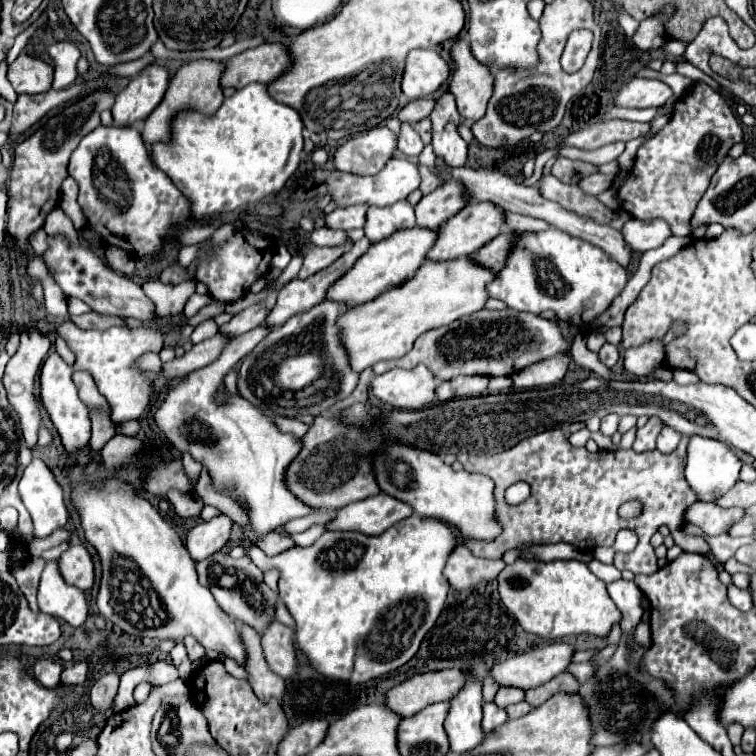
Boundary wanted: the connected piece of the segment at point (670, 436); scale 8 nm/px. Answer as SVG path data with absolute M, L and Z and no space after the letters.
M664 426L662 432L660 432L660 436L658 436L658 446L656 446L656 448L658 448L660 452L668 454L668 452L672 452L672 448L678 446L678 442L680 442L680 432L676 432L674 428Z

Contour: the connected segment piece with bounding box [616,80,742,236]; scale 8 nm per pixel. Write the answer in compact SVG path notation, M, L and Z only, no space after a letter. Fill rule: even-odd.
M694 80L690 90L678 98L670 122L656 136L640 144L634 164L616 194L618 206L634 218L642 218L642 220L662 218L668 222L674 236L686 236L690 230L690 218L696 210L698 200L706 192L712 174L716 172L718 164L722 164L722 160L726 158L734 142L740 142L740 140L742 140L742 124L738 116L732 112L732 108L728 106L728 102L716 90L712 90L706 82Z

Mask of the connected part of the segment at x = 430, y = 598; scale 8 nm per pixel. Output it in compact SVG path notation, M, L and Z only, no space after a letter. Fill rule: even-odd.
M412 514L380 536L366 536L360 532L324 532L306 548L294 546L268 558L254 546L248 556L262 572L272 568L280 572L280 600L288 606L296 622L296 642L308 664L322 676L362 684L394 672L416 654L424 634L434 626L436 618L444 610L450 584L442 570L458 542L460 538L456 532L448 524L442 524L442 520Z

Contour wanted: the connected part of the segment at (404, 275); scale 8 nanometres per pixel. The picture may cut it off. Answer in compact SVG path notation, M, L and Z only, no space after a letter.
M402 228L400 232L392 234L388 240L382 240L380 244L372 244L364 256L340 278L332 288L328 288L326 298L338 304L344 304L346 308L354 308L360 304L366 304L368 300L380 296L388 288L394 288L396 284L404 284L404 280L410 280L416 272L416 268L422 266L428 248L432 248L436 240L436 230L426 228Z

